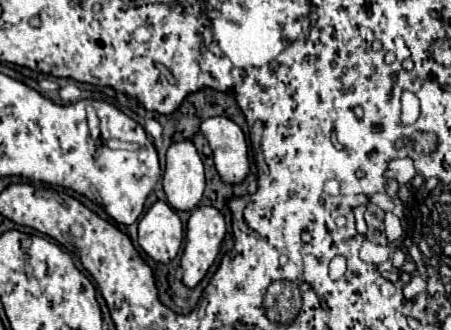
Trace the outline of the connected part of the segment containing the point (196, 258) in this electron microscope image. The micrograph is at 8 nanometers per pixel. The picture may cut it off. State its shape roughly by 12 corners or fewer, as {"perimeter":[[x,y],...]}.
{"perimeter":[[196,207],[182,253],[184,285],[196,287],[226,235],[224,215]]}

